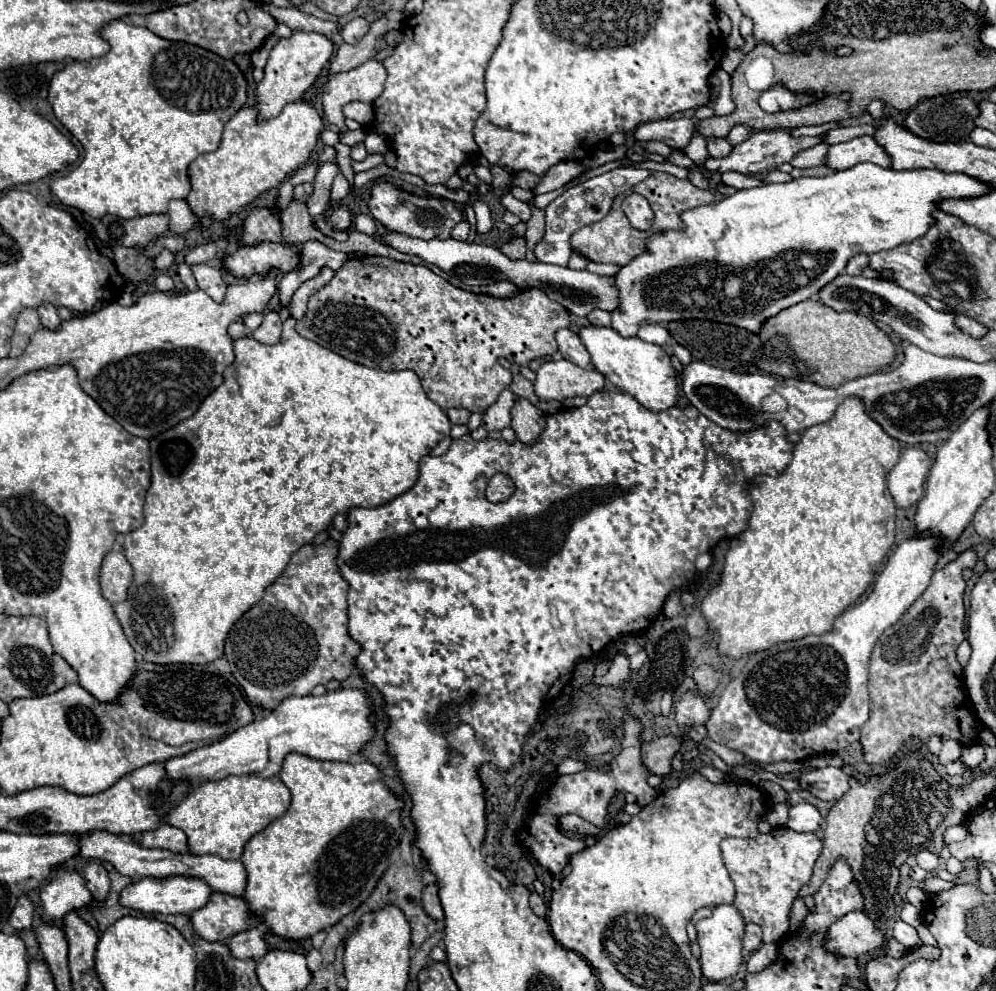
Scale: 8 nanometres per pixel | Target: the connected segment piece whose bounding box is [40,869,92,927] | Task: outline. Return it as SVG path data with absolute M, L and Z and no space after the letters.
M58 869L64 873L56 873L54 879L40 889L40 899L44 907L44 919L52 921L56 919L58 927L62 927L62 917L68 911L76 911L92 901L92 895L88 893L84 879L76 871Z

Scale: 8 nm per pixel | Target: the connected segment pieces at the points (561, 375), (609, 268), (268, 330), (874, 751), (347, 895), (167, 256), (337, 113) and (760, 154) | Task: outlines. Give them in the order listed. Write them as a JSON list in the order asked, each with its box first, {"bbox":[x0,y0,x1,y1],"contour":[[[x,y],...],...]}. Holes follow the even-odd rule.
[{"bbox":[534,359,604,401],"contour":[[[566,359],[546,361],[536,371],[534,391],[544,401],[548,399],[568,399],[568,397],[590,397],[592,393],[604,389],[604,375],[596,369],[582,369]]]},{"bbox":[586,261,620,275],"contour":[[[588,261],[588,267],[586,267],[590,273],[596,273],[596,275],[614,275],[620,267],[616,265],[604,265],[604,263],[594,263],[594,261]]]},{"bbox":[252,311,282,345],"contour":[[[270,311],[264,315],[264,323],[256,331],[252,331],[252,339],[256,339],[258,343],[264,343],[264,345],[274,345],[280,339],[280,329],[282,329],[282,321],[280,321],[278,313]]]},{"bbox":[860,549,980,763],"contour":[[[968,549],[958,555],[956,561],[948,563],[944,569],[934,571],[928,589],[914,601],[914,605],[878,639],[872,655],[870,655],[870,673],[868,673],[868,689],[870,689],[870,719],[862,725],[860,743],[864,747],[866,763],[884,763],[898,753],[900,743],[920,737],[928,739],[938,733],[950,739],[960,741],[960,745],[980,743],[978,731],[980,725],[976,721],[972,703],[968,701],[962,685],[962,671],[956,661],[956,647],[966,639],[964,637],[964,569],[972,569],[976,565],[976,551]]]},{"bbox":[240,753,402,941],"contour":[[[290,753],[278,777],[290,789],[292,803],[282,817],[274,819],[246,843],[240,857],[248,873],[242,899],[248,903],[250,915],[260,917],[270,933],[298,941],[310,939],[318,931],[336,925],[344,915],[356,911],[366,901],[384,869],[390,865],[390,853],[402,835],[402,801],[380,783],[378,767],[368,761],[350,765]]]},{"bbox":[154,249,174,271],"contour":[[[162,249],[162,251],[154,257],[154,267],[166,271],[166,269],[172,265],[172,261],[174,261],[174,255],[172,255],[168,249]]]},{"bbox":[322,59,386,133],"contour":[[[370,59],[356,69],[336,73],[322,93],[323,112],[326,121],[338,125],[340,133],[347,130],[342,107],[350,101],[372,103],[380,97],[386,83],[386,69],[378,59]]]},{"bbox":[704,131,822,175],"contour":[[[758,131],[758,133],[752,133],[744,143],[734,145],[734,149],[732,149],[730,155],[720,157],[720,159],[708,157],[704,161],[704,169],[710,171],[710,173],[714,173],[714,171],[718,171],[718,173],[738,171],[738,173],[744,173],[744,175],[746,173],[754,173],[754,175],[760,173],[762,175],[762,173],[768,171],[768,165],[770,167],[778,167],[778,165],[790,161],[798,151],[808,149],[808,147],[820,143],[820,141],[822,141],[822,137],[800,137],[800,139],[792,139],[788,131]],[[762,165],[766,165],[766,167],[762,167]]]}]

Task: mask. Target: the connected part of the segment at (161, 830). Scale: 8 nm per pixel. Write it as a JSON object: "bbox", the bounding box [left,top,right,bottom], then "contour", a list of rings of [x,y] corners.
{"bbox":[142,825,188,853],"contour":[[[160,825],[154,831],[142,833],[142,847],[154,847],[154,849],[168,849],[174,853],[188,853],[186,835],[170,825]]]}

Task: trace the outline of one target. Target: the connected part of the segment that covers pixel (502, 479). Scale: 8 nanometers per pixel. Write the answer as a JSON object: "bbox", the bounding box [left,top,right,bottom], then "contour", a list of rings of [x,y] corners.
{"bbox":[486,475,514,501],"contour":[[[494,475],[488,481],[488,489],[486,489],[488,501],[504,501],[512,493],[514,493],[514,485],[512,485],[510,477],[506,477],[506,475]]]}

